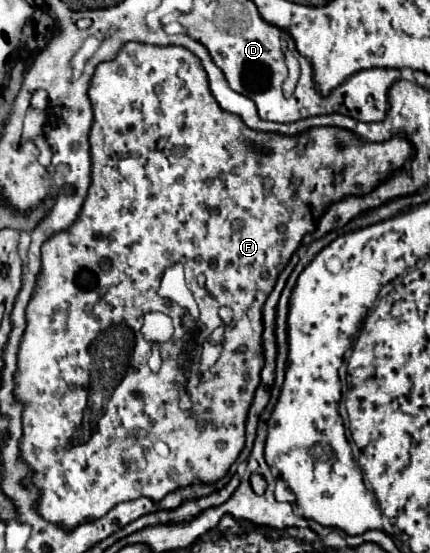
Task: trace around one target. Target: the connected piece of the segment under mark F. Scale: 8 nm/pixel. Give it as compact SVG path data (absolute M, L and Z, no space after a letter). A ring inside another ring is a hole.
M126 43L120 55L116 57L116 61L98 65L92 77L88 95L94 107L94 125L90 131L92 185L88 189L88 197L82 207L82 213L78 221L72 225L72 229L50 237L42 247L42 273L38 275L36 293L32 301L28 303L28 329L20 345L20 365L16 373L16 397L26 405L24 415L22 415L24 435L20 441L20 449L22 449L24 461L30 467L34 467L34 485L42 493L38 511L46 521L60 523L60 525L64 523L66 529L80 525L80 521L102 517L104 513L108 513L108 509L112 509L114 505L122 501L132 501L142 495L152 497L152 501L160 501L164 495L168 495L172 489L178 489L180 485L190 485L192 481L218 481L226 475L226 471L230 469L230 465L236 461L236 457L240 455L244 447L246 415L248 415L254 391L260 385L260 369L264 365L264 351L260 345L260 337L264 329L262 327L262 305L268 299L268 293L272 293L276 279L280 275L280 269L284 269L284 265L290 261L302 237L316 229L318 203L324 209L332 201L338 201L346 195L364 195L372 191L392 171L402 169L404 163L408 163L414 155L412 145L402 135L396 135L390 141L382 141L382 143L366 143L366 141L360 141L350 131L342 131L336 127L314 127L294 137L254 131L246 127L238 115L232 115L220 109L218 101L210 93L208 75L204 73L200 59L192 51L184 47L174 47L174 45L156 47L156 45L144 45L144 43ZM176 261L184 265L186 275L188 275L188 285L194 297L212 297L214 303L228 305L234 313L232 323L226 325L224 351L218 359L218 383L222 385L218 385L218 391L212 393L210 403L206 403L206 407L202 405L202 415L196 415L192 411L182 411L178 407L176 367L164 365L160 373L152 373L148 369L150 343L140 333L144 315L150 311L160 311L166 315L182 315L182 311L170 311L170 301L162 299L156 293L164 269ZM198 275L206 277L204 287L198 285L196 281ZM122 323L126 323L134 331L134 337L118 337L122 335L118 331ZM114 375L124 375L116 387L114 387Z

